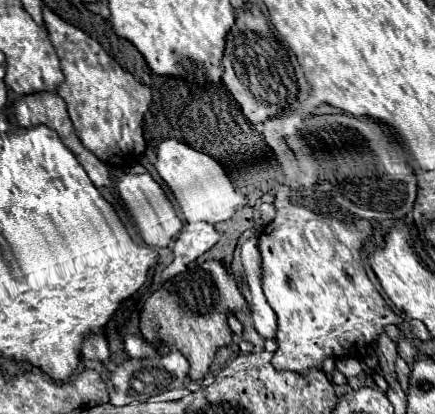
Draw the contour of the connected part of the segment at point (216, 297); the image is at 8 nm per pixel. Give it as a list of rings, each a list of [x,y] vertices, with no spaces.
[[[206,261],[198,271],[184,271],[166,281],[154,291],[140,313],[140,331],[148,343],[164,341],[176,347],[190,363],[188,379],[200,381],[210,369],[218,347],[232,343],[232,331],[226,323],[230,311],[246,311],[246,299],[236,287],[236,281],[220,261]]]

